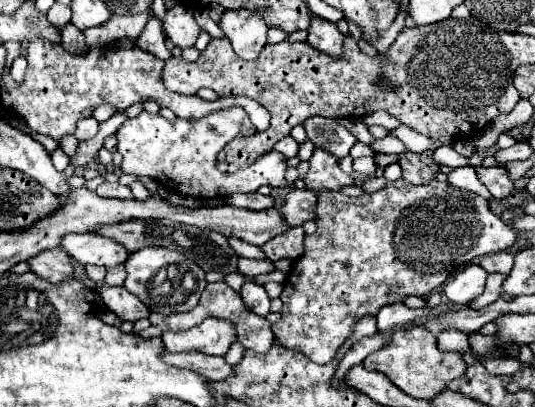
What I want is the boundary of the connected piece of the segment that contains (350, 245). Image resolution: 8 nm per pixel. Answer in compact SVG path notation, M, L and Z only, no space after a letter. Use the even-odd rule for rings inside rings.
M399 179L399 181L393 181L393 183L387 183L381 191L377 193L365 193L361 197L347 197L343 193L317 193L317 205L315 205L315 223L317 223L317 231L313 235L305 235L305 253L293 261L293 271L287 275L285 279L285 289L281 293L281 301L283 301L283 309L281 309L281 315L283 319L279 323L273 323L273 333L275 337L293 347L293 349L299 349L303 351L311 361L315 363L329 363L337 349L345 343L345 339L353 333L353 327L357 321L361 321L363 317L367 315L377 315L381 307L385 305L391 305L391 303L397 303L397 301L403 301L403 297L407 295L415 295L415 297L425 297L427 293L431 293L433 289L437 289L439 285L443 285L443 281L453 275L459 267L463 267L465 263L469 263L471 259L475 257L483 257L483 255L489 255L489 253L499 253L499 251L507 251L513 247L515 243L515 233L513 233L513 227L507 225L501 217L493 215L489 211L489 205L487 205L487 199L475 195L475 193L469 193L469 191L463 191L463 189L457 189L453 187L451 183L439 183L439 181L431 181L431 183L425 183L425 185L411 185L407 183L405 179Z

